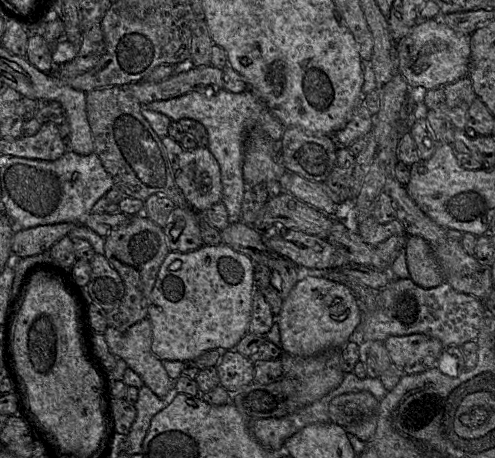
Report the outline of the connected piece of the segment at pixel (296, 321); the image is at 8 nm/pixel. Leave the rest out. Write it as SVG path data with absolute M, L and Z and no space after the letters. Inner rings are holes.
M306 277L297 282L290 294L283 300L280 313L275 316L279 325L281 349L298 357L310 357L330 348L342 348L350 341L354 330L362 322L362 309L351 290L340 283L323 277Z

